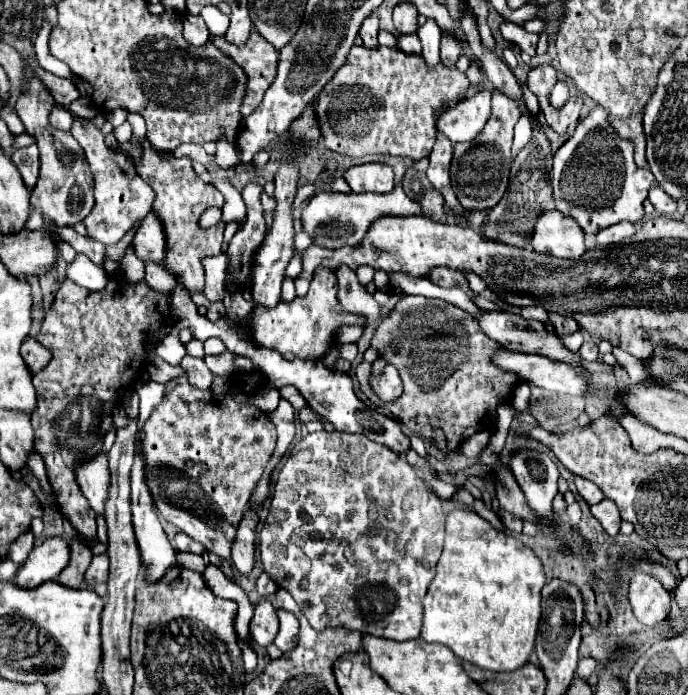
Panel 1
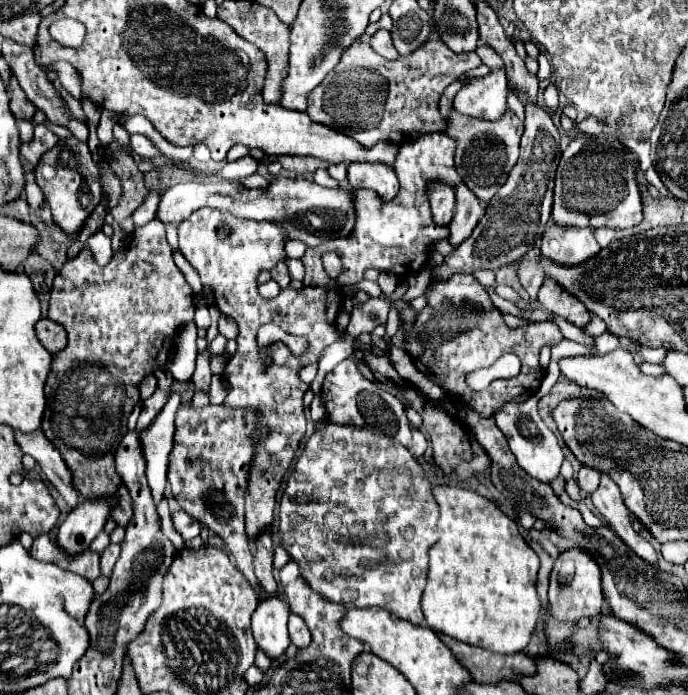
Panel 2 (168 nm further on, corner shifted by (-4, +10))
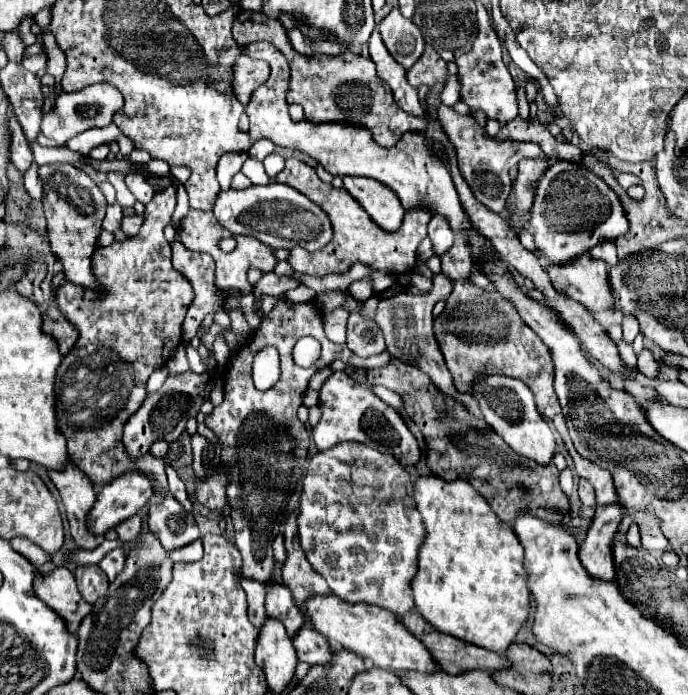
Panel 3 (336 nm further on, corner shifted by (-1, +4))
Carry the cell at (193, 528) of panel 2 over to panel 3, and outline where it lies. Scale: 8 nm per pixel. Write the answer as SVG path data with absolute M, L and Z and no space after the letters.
M169 491L151 501L147 521L149 529L159 537L161 545L167 551L173 551L199 539L195 517L189 511L185 511Z

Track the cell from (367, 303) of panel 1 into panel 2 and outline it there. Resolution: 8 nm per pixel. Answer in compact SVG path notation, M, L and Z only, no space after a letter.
M384 297L378 299L366 299L366 301L356 301L348 325L348 333L358 337L362 333L370 333L378 323L386 323L390 303L384 301Z

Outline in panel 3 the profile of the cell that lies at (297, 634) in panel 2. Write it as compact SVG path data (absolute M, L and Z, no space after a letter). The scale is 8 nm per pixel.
M305 625L293 637L293 645L297 649L299 661L305 661L309 665L329 665L333 659L331 643L321 633L311 629L309 625Z

